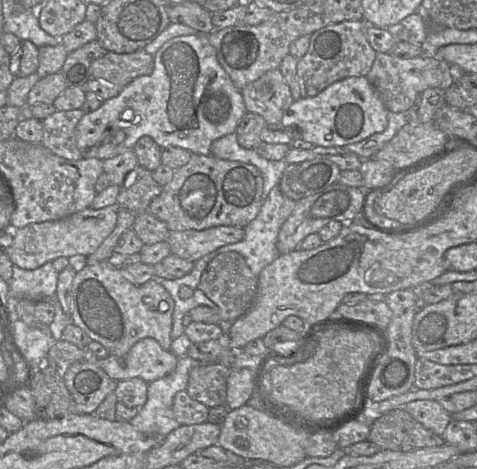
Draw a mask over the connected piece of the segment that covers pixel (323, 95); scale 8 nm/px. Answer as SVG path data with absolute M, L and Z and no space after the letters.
M359 76L336 81L316 96L294 100L280 123L284 126L298 125L301 139L314 146L343 147L383 132L388 125L388 114L389 110L368 78Z

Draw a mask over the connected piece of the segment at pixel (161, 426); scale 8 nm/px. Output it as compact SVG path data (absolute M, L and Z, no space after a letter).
M188 356L178 357L175 370L165 377L148 383L147 401L129 423L138 431L165 437L181 424L173 414L176 393L186 390L190 371L200 365Z

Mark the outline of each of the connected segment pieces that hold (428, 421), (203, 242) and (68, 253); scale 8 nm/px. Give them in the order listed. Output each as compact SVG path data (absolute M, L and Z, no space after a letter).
M420 399L403 407L416 421L442 436L451 420L451 414L437 400Z
M215 226L204 230L170 232L166 241L171 254L195 263L222 246L240 242L244 237L244 228Z
M92 206L68 217L41 223L29 224L13 231L13 243L4 252L11 262L26 270L34 270L60 257L81 261L94 253L114 230L118 219L118 208L108 206L94 209Z

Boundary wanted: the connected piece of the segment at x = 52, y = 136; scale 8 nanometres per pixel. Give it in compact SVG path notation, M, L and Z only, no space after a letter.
M82 109L55 111L42 121L41 144L62 158L73 161L83 159L76 140L76 127L83 115Z

